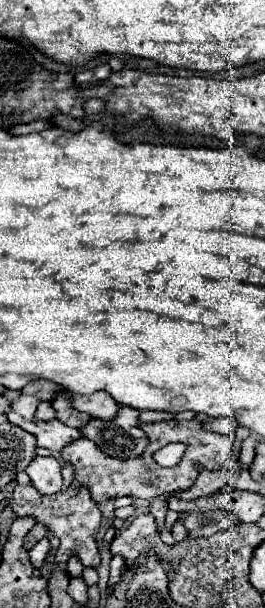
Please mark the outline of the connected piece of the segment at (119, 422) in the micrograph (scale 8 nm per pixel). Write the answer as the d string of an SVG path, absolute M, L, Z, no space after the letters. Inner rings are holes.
M121 407L111 421L91 419L81 427L81 433L111 457L131 459L147 447L147 435L139 429L139 411L131 407Z

